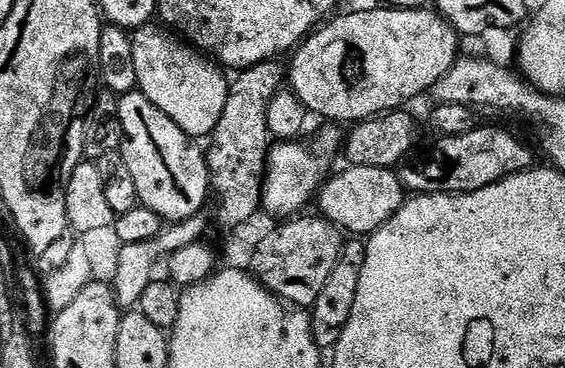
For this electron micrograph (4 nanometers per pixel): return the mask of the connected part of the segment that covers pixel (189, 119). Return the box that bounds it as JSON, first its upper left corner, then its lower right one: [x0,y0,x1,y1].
[131,24,229,138]

